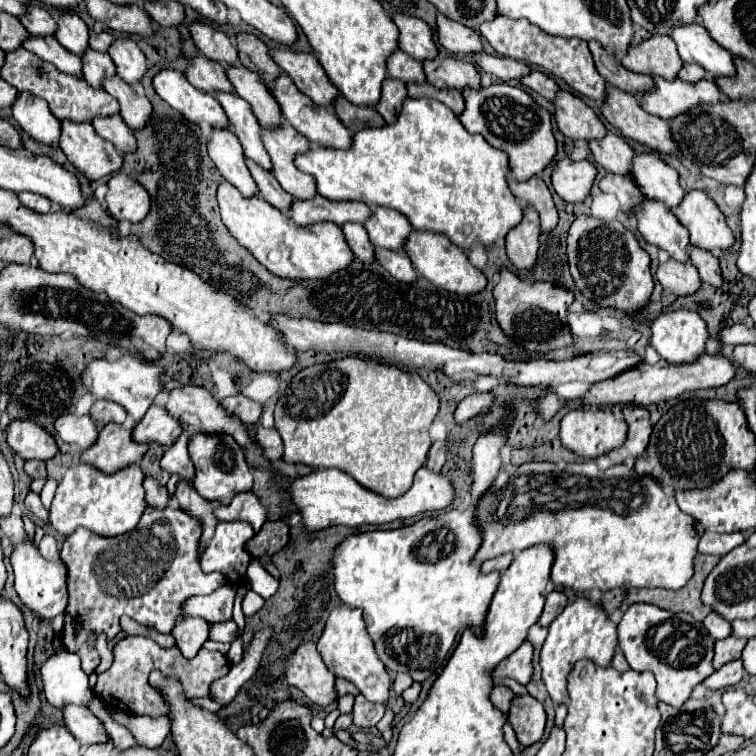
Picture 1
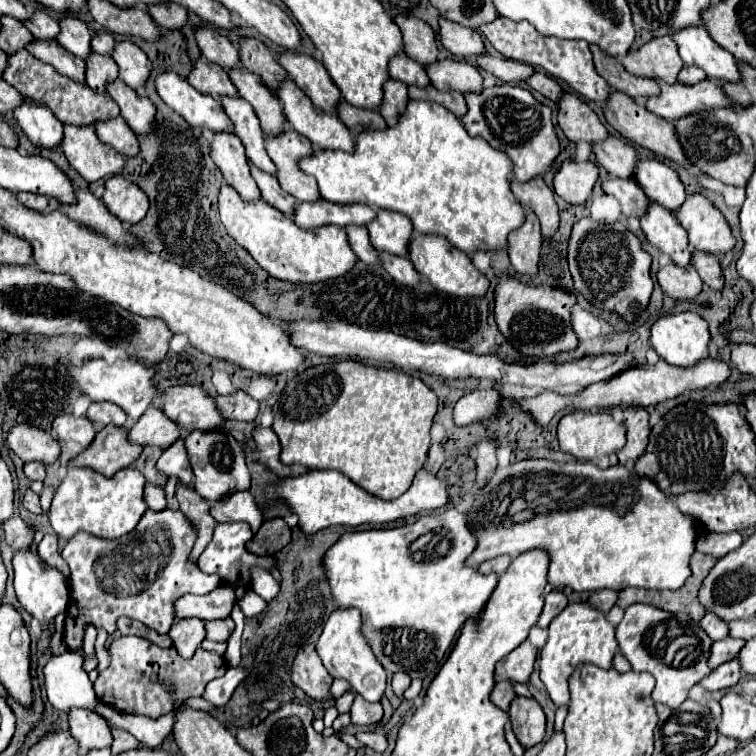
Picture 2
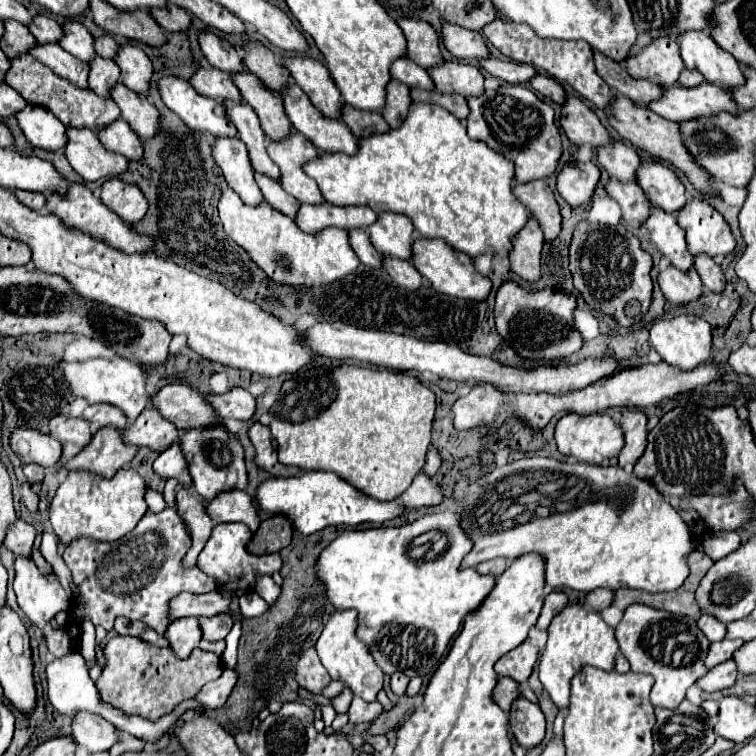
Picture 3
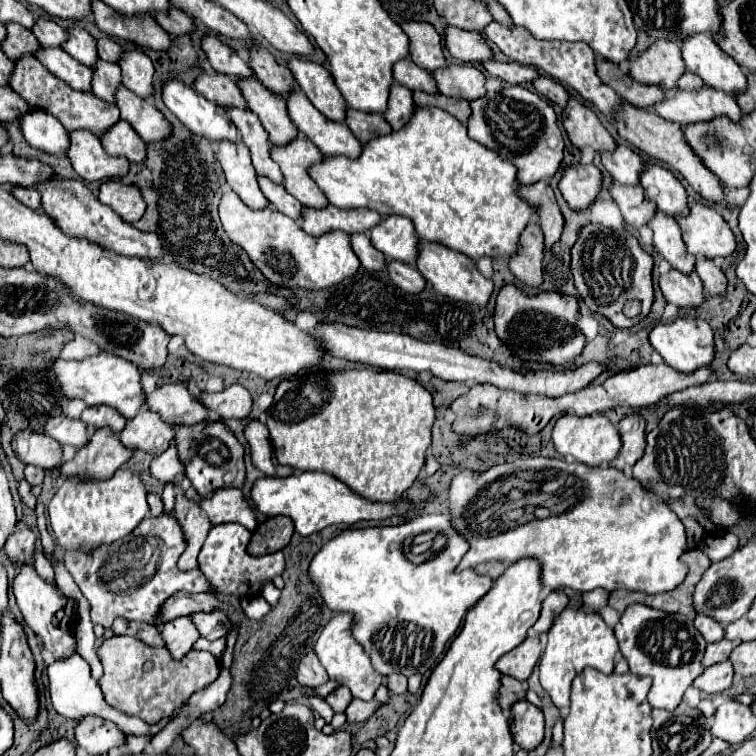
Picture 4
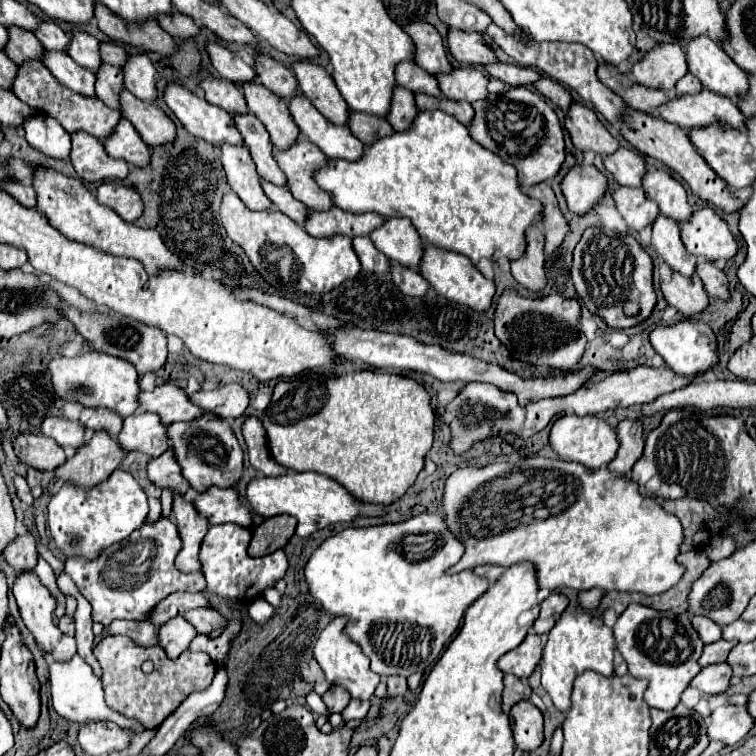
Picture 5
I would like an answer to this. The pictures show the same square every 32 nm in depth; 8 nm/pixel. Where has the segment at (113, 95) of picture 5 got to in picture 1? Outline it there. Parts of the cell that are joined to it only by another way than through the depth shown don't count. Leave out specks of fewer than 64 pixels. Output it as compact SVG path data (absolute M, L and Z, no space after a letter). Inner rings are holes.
M88 48L88 52L84 52L82 56L82 64L84 64L84 78L94 88L102 88L102 78L116 74L114 62L106 52L96 52Z

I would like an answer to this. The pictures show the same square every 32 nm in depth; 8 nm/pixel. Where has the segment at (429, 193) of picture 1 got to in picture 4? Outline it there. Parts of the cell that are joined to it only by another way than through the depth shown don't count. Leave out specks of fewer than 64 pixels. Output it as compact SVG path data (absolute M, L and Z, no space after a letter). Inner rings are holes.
M416 106L404 128L386 136L372 138L362 146L358 158L330 156L308 168L312 180L326 194L328 202L338 208L370 208L382 216L400 214L414 222L416 234L428 242L442 242L444 246L478 260L482 256L498 258L512 256L524 226L530 222L534 210L516 194L516 168L500 154L484 148L466 136L466 126L452 114L436 106Z

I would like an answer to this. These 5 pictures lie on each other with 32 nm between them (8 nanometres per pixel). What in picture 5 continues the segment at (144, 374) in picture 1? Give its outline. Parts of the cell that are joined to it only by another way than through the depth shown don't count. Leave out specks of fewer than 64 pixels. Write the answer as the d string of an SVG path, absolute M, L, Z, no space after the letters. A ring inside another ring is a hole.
M102 352L84 354L80 358L56 356L48 364L48 370L52 374L52 384L54 384L56 394L64 400L80 400L88 408L106 406L118 412L122 418L132 416L138 410L138 394L140 394L138 372L130 362L122 358L108 356Z

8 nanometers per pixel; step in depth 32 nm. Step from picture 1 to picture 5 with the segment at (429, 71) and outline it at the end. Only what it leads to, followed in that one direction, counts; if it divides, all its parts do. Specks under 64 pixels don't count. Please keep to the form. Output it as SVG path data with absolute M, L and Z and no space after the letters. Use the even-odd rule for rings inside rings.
M456 66L452 68L452 72L436 76L436 80L438 80L442 94L450 100L476 102L488 96L486 92L488 78L472 66Z

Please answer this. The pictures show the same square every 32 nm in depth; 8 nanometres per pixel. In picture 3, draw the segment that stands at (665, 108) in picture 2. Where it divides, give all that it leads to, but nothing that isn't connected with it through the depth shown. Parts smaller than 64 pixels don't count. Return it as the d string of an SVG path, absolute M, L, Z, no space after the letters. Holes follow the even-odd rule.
M702 82L696 88L680 88L680 84L674 84L672 88L662 90L662 98L652 100L648 108L672 122L692 120L698 116L712 116L720 110L728 110L732 114L738 112L732 96L728 96L724 88L716 88L708 82Z

